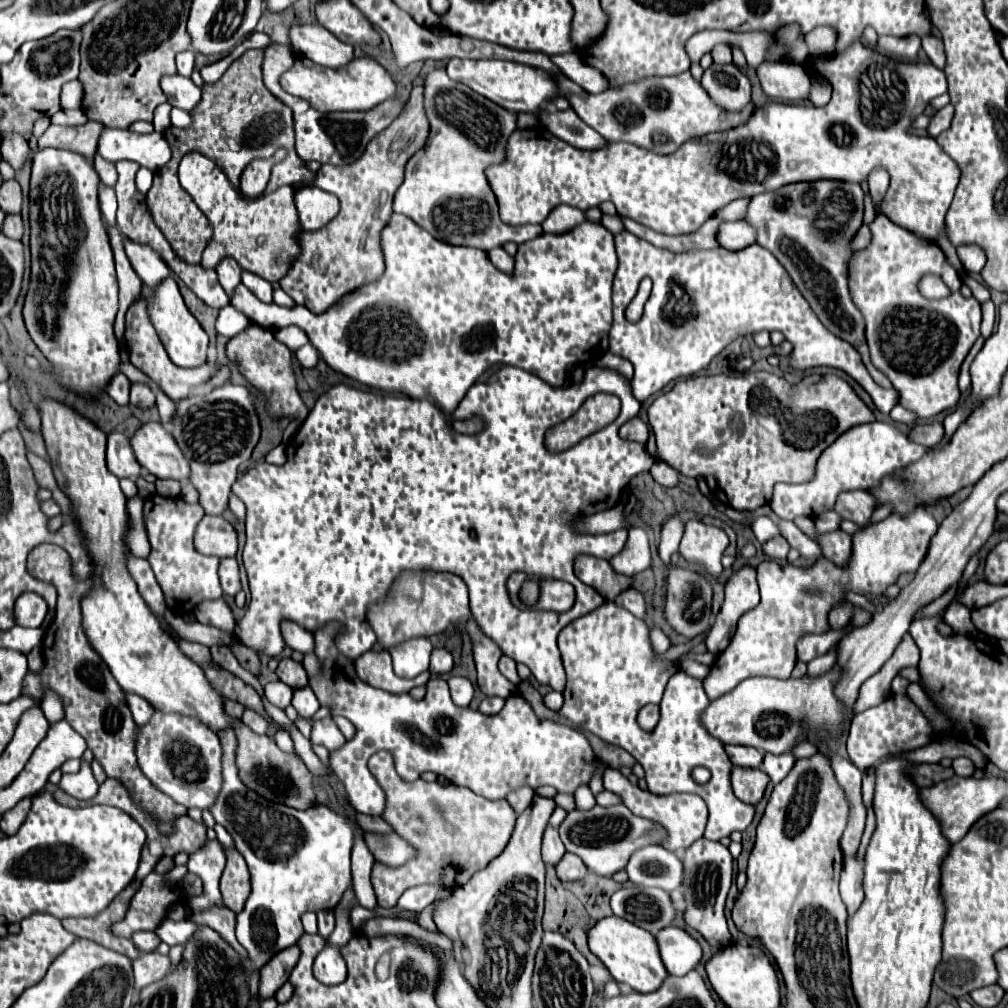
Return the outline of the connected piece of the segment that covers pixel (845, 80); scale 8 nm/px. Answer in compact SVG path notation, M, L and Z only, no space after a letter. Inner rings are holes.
M858 41L852 43L844 53L838 53L828 61L818 61L816 69L828 77L834 89L828 105L812 107L768 103L756 109L744 125L702 137L702 143L720 143L722 151L694 149L694 145L682 145L672 155L656 155L642 147L634 147L632 143L608 143L604 151L582 151L556 139L546 129L518 129L516 135L508 139L504 163L486 169L490 187L500 205L500 217L506 225L542 223L548 213L562 203L586 211L598 206L602 201L612 201L618 215L622 217L632 217L634 221L648 225L650 229L656 229L660 233L682 235L696 231L720 207L728 205L734 199L754 197L758 193L776 191L778 187L800 181L868 179L868 175L876 167L884 167L890 173L890 189L882 201L882 213L900 227L912 231L914 235L936 241L944 229L944 215L958 187L960 169L938 147L934 139L912 135L910 129L914 123L912 119L922 115L932 99L946 93L944 71L934 67L932 63L920 65L888 61L882 55L866 49Z

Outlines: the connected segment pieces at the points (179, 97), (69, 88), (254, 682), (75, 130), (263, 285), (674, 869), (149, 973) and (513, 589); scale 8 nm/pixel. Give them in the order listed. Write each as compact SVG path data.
M170 75L170 77L164 77L160 85L172 107L184 109L188 113L192 113L198 107L200 89L192 83L192 79L182 77L182 75Z
M78 79L68 81L62 87L62 95L60 95L60 107L62 109L80 109L82 103L82 83Z
M215 645L210 648L210 652L214 662L240 677L244 682L251 684L260 696L264 695L264 689L258 678L241 667L228 647Z
M92 121L80 127L50 125L44 131L44 135L38 139L38 145L40 149L46 149L46 147L70 149L92 161L97 152L98 139L104 129L106 129L104 123L92 123Z
M244 271L244 273L242 273L242 283L244 283L260 301L264 301L264 303L270 303L270 301L272 301L272 285L270 285L268 281L264 281L262 277Z
M650 845L636 851L626 865L632 883L660 887L664 891L674 891L682 885L684 865L680 853L666 851L660 845Z
M150 951L150 953L142 953L138 959L134 959L132 965L134 965L136 987L142 989L146 985L160 981L168 973L170 957L158 953L158 951Z
M512 573L510 579L508 579L508 591L510 591L510 597L512 597L512 603L518 605L518 607L526 607L520 599L520 589L522 585L528 581L528 575L526 573Z

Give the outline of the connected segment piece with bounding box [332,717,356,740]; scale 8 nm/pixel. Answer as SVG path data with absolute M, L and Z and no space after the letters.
M332 717L332 719L334 719L334 723L338 725L338 729L344 733L344 737L347 740L351 740L354 737L356 729L350 721L344 719L344 717Z

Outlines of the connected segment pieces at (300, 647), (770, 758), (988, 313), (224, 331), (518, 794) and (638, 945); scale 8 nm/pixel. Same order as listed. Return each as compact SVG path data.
M286 623L282 625L282 633L286 637L286 643L300 653L314 653L314 635L304 631L302 627L296 627L296 623Z
M789 749L782 755L766 755L764 761L762 761L762 769L768 773L768 777L774 783L780 783L788 775L788 771L792 769L792 765L794 765L792 749Z
M992 301L982 303L982 335L988 339L996 321L996 307Z
M231 304L220 309L220 315L216 319L216 331L220 335L232 338L245 330L250 325L250 320L241 312L237 311Z
M522 787L522 789L518 789L518 791L512 791L512 793L506 797L506 801L514 807L516 815L520 815L522 811L526 811L526 809L530 807L532 797L534 797L534 791L532 791L530 787Z
M606 917L596 921L588 931L588 947L608 967L610 975L618 983L626 983L638 993L656 991L668 977L668 971L660 959L660 949L656 947L656 935L628 923L626 919Z

